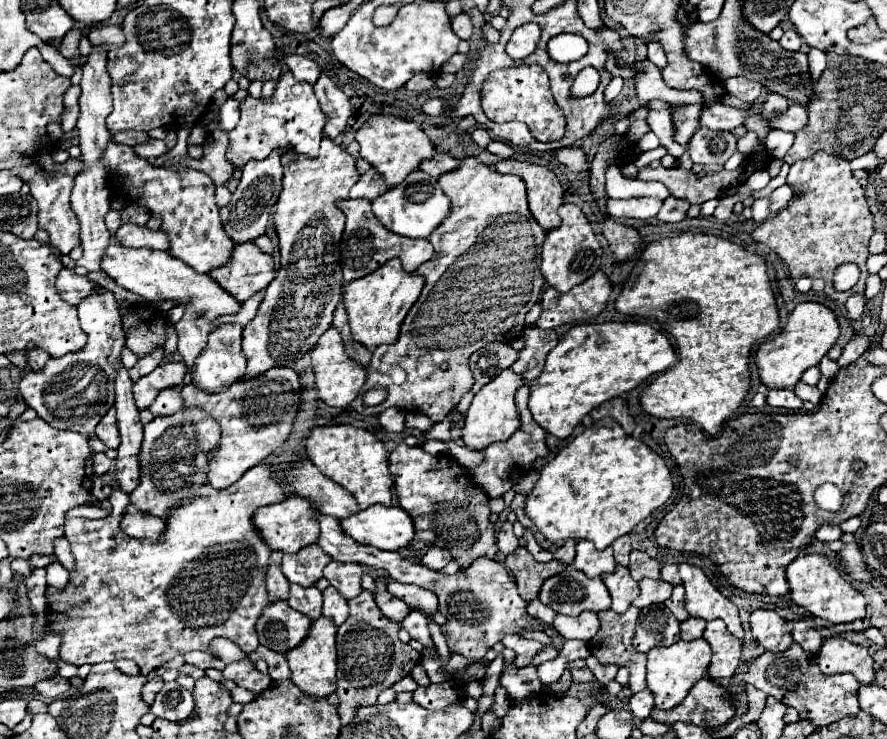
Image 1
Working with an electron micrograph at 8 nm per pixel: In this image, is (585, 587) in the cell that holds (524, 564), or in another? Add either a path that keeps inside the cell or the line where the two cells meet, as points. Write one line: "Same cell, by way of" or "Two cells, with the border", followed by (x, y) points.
Two cells, with the border (538, 599), (538, 593), (540, 592), (541, 584), (544, 584), (544, 581), (548, 580), (551, 576), (564, 572), (567, 566)

